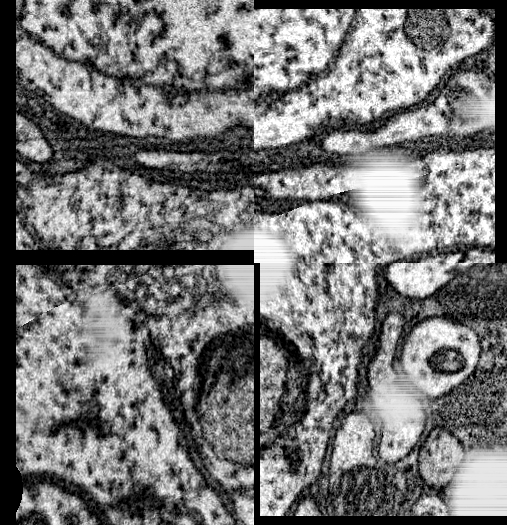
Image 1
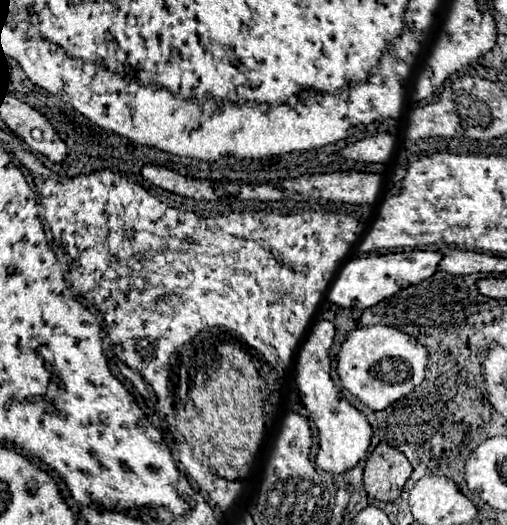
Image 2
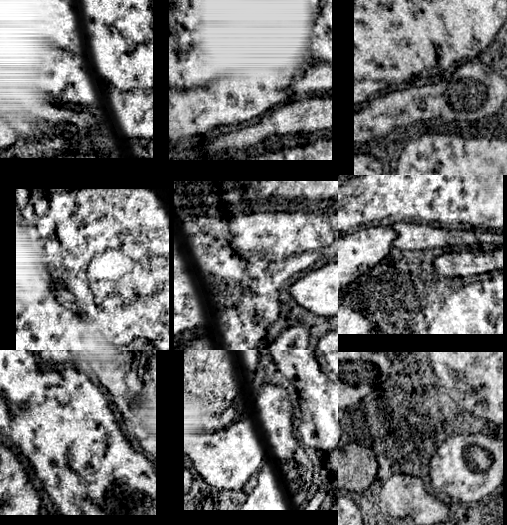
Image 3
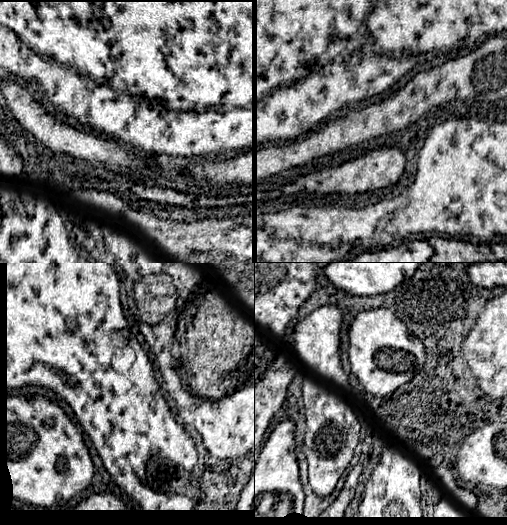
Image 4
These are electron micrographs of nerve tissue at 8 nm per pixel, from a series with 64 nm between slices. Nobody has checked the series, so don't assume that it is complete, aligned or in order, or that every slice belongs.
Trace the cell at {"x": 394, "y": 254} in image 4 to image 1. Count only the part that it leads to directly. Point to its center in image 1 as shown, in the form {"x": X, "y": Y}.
{"x": 419, "y": 274}

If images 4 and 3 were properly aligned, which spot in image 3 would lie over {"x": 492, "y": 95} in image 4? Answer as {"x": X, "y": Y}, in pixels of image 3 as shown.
{"x": 469, "y": 117}

